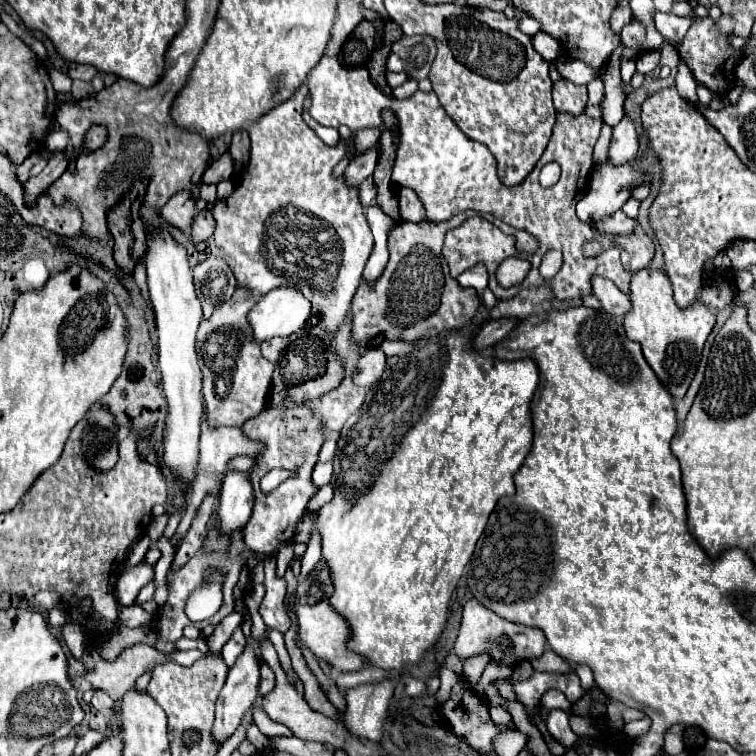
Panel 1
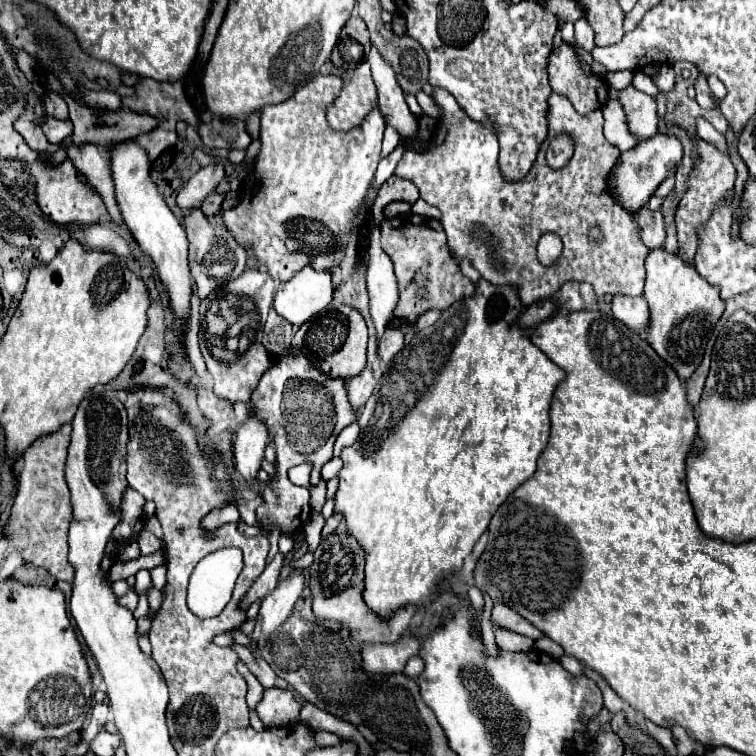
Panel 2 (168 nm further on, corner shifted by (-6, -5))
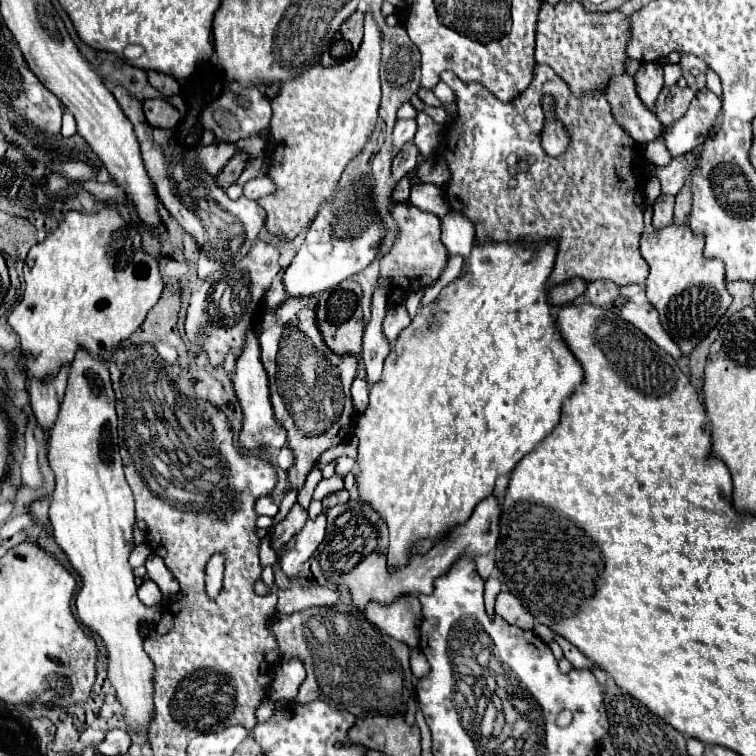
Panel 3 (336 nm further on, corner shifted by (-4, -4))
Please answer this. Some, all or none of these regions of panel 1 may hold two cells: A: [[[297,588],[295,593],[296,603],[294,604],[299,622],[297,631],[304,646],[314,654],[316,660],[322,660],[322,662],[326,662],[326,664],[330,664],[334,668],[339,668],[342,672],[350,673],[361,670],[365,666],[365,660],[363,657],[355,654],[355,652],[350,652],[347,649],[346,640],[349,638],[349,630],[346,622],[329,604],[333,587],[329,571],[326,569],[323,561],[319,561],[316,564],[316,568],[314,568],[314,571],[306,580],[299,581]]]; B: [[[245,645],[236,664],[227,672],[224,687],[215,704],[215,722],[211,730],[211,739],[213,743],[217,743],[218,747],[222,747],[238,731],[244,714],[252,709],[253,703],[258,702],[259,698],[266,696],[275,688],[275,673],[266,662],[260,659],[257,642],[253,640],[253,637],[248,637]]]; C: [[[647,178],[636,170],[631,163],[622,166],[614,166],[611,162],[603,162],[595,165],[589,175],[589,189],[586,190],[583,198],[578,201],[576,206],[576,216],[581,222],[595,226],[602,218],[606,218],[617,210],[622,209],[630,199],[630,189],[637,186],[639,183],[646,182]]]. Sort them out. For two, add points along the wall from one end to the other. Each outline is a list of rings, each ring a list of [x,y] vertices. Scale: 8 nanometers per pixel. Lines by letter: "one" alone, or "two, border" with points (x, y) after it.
A: one
B: two, border (259, 658), (257, 660), (259, 671), (257, 694), (259, 697)
C: one

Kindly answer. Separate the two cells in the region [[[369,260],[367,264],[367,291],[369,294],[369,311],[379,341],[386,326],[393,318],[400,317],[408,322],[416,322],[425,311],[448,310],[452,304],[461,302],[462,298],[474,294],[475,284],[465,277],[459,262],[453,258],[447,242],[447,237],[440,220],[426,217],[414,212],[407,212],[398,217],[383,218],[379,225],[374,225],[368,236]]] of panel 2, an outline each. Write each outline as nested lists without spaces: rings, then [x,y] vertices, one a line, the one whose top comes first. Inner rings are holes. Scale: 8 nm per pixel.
[[[407,212],[405,215],[398,215],[392,219],[383,218],[378,226],[382,250],[390,257],[398,282],[399,300],[394,308],[393,318],[400,317],[407,323],[416,322],[421,315],[425,314],[425,311],[448,310],[452,304],[461,302],[462,298],[474,294],[475,284],[461,273],[459,262],[453,258],[452,252],[449,250],[447,237],[440,220]]]
[[[374,225],[367,242],[369,244],[367,264],[369,311],[379,341],[385,333],[386,326],[392,322],[394,308],[399,300],[399,289],[392,261],[382,250],[378,225]]]

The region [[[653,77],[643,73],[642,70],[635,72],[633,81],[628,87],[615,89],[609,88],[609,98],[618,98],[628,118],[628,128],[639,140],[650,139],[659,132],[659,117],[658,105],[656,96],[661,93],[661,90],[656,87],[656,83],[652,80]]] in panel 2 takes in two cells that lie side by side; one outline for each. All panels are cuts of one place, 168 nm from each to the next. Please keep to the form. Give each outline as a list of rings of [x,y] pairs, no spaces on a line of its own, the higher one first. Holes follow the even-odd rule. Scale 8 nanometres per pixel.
[[[642,70],[635,72],[633,75],[632,86],[647,95],[658,96],[661,90],[656,87],[656,83],[652,80],[653,77],[643,73]]]
[[[631,84],[621,89],[609,88],[609,98],[618,98],[620,100],[628,118],[628,128],[639,140],[650,139],[650,137],[656,135],[656,132],[659,132],[656,96],[647,95],[639,91],[639,89],[634,88]]]

